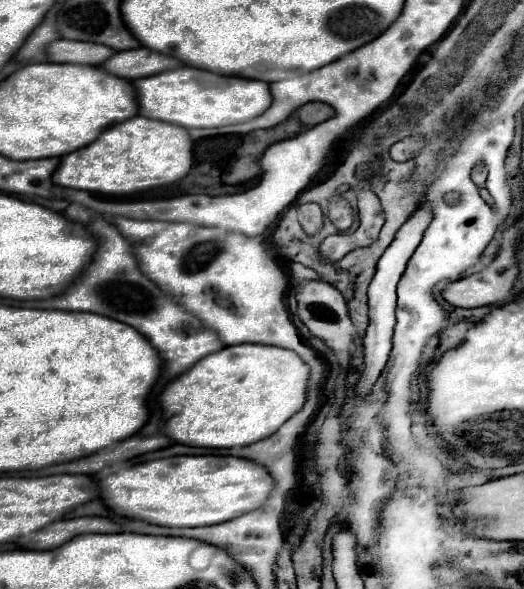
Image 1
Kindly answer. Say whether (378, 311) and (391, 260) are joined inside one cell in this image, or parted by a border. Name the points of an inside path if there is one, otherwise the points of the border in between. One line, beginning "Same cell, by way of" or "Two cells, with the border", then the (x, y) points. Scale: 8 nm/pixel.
Same cell, by way of (383, 286)

